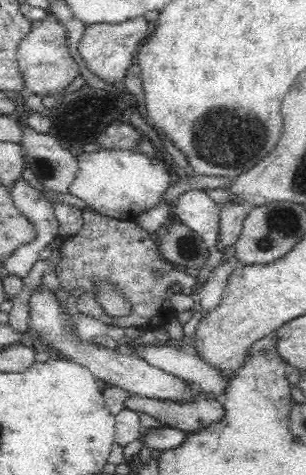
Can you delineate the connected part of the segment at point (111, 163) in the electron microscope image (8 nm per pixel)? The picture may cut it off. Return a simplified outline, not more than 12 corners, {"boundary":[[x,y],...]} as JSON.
{"boundary":[[83,152],[69,190],[101,216],[134,221],[161,202],[159,155]]}

